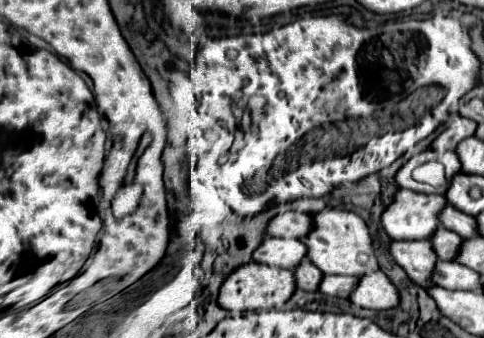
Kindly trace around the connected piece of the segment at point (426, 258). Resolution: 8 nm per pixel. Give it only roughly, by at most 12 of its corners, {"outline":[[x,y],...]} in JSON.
{"outline":[[391,241],[393,261],[421,287],[433,285],[429,241]]}

